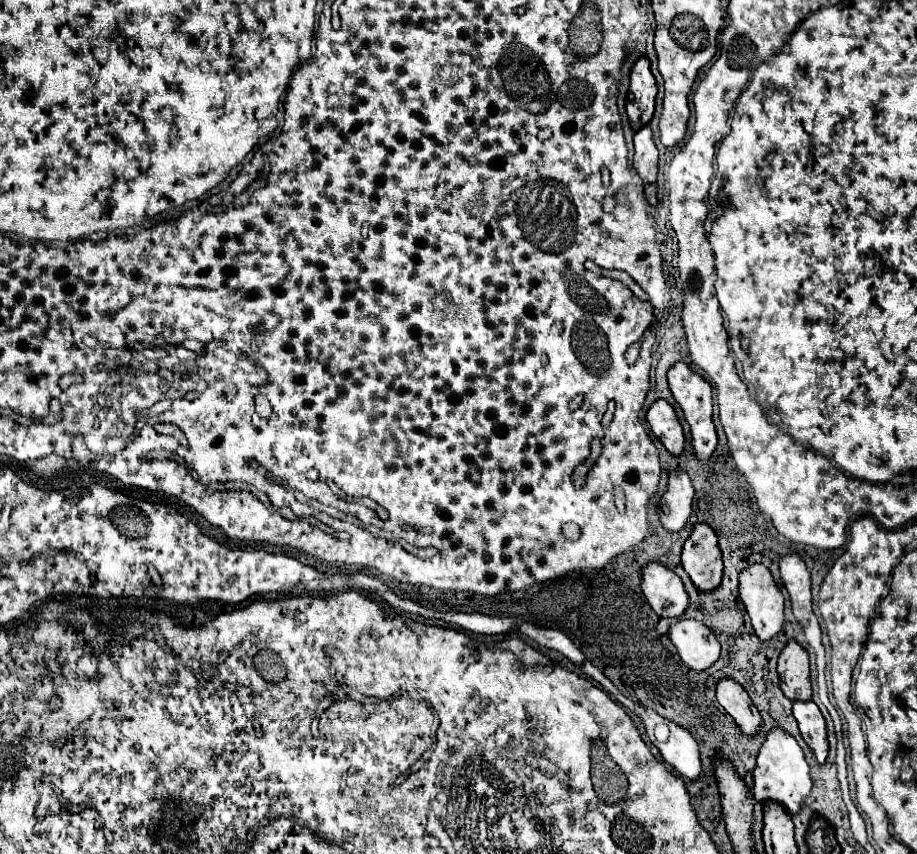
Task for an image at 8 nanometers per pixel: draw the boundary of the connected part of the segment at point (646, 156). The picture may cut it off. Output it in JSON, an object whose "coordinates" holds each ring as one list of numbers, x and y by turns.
{"coordinates":[[645,125,635,133,635,155,633,167,645,183,645,197,655,207,657,205,657,147,651,137,651,127]]}

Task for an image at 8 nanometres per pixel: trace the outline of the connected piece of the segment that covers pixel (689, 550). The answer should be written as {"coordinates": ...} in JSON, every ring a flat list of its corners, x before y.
{"coordinates":[[701,523,693,529,689,539,683,545,681,555,683,569,691,577,693,585,701,591,713,591,721,585,723,579,723,561,721,549,717,545,715,531]]}

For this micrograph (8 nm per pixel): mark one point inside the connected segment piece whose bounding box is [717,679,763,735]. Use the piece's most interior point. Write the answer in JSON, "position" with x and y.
{"position":[731,697]}

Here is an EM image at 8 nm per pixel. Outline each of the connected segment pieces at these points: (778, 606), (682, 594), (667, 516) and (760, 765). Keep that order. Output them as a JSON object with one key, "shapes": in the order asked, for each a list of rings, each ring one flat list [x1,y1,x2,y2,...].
{"shapes":[[[749,565,739,577,741,601,751,617,757,637,767,643,783,629,783,595,763,565]],[[649,563,645,567,641,589,651,609,659,617,679,619,689,605,689,595,683,581,677,577,677,573,661,563]],[[685,471,669,473,667,491,661,497,661,523,667,531,681,531,691,517,691,503,693,503,693,485]],[[769,731,765,737,765,743,759,749,757,755,757,767,753,771,753,797,759,803,775,801,779,803,789,815,797,815,803,807,805,797,811,793,811,777,809,777,809,765,803,757,801,747,797,741,785,733,785,731]]]}

